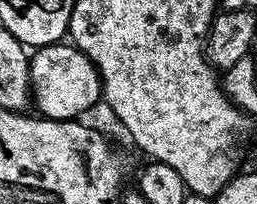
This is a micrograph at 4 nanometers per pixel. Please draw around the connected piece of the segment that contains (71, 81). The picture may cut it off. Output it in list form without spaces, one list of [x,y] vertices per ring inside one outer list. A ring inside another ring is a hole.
[[[67,41],[50,43],[48,47],[38,48],[30,56],[31,60],[31,98],[33,107],[45,119],[78,120],[96,102],[100,102],[103,83],[99,71],[81,53]]]

